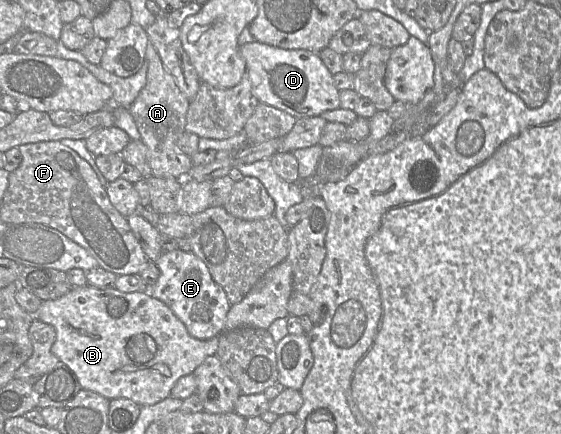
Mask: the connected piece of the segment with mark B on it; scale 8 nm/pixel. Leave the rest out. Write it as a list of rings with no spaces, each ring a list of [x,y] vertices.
[[[73,287],[58,299],[42,301],[33,316],[55,328],[56,340],[51,351],[75,373],[82,389],[96,392],[109,400],[128,398],[139,406],[154,405],[170,396],[179,378],[193,373],[207,357],[216,355],[219,337],[208,340],[192,337],[164,302],[147,293],[148,290],[125,293],[115,287]]]

